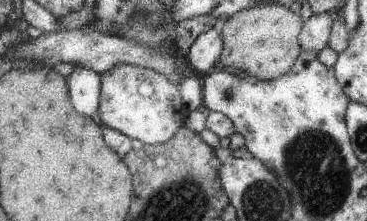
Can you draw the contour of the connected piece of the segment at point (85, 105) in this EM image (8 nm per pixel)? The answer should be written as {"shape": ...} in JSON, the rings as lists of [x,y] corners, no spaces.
{"shape":[[[77,66],[68,80],[77,111],[96,117],[101,105],[102,75],[94,69]]]}

